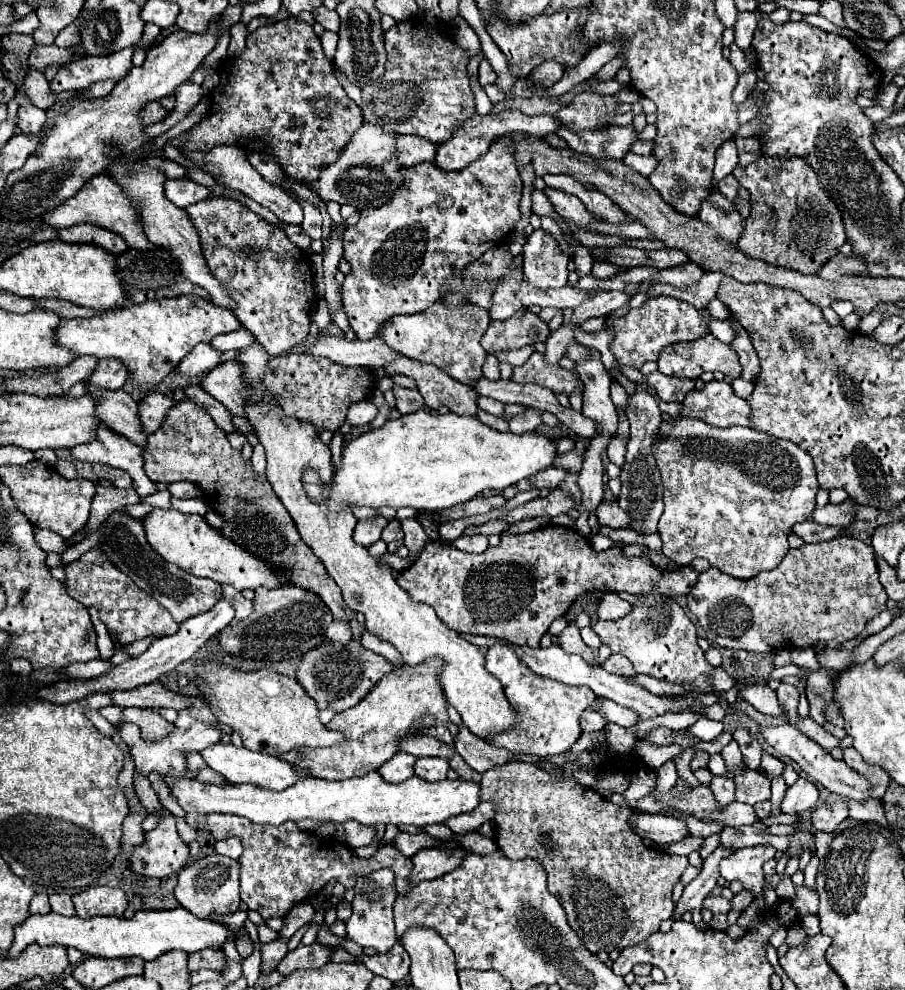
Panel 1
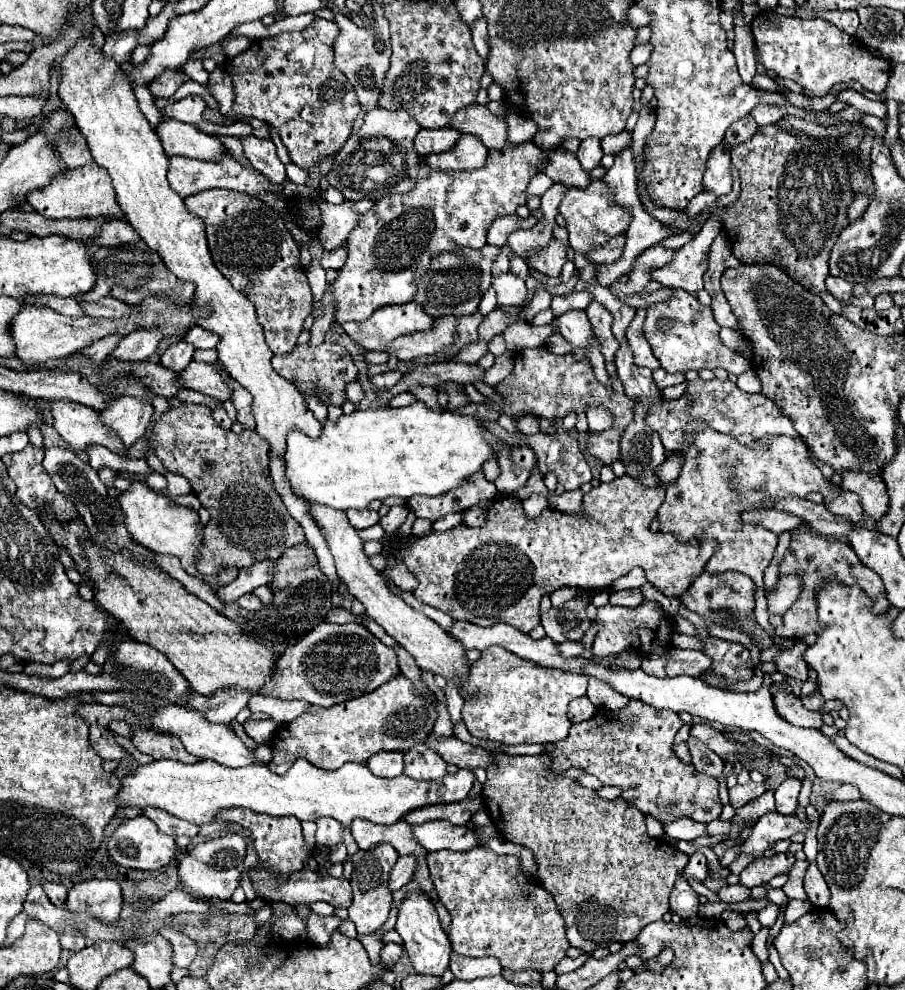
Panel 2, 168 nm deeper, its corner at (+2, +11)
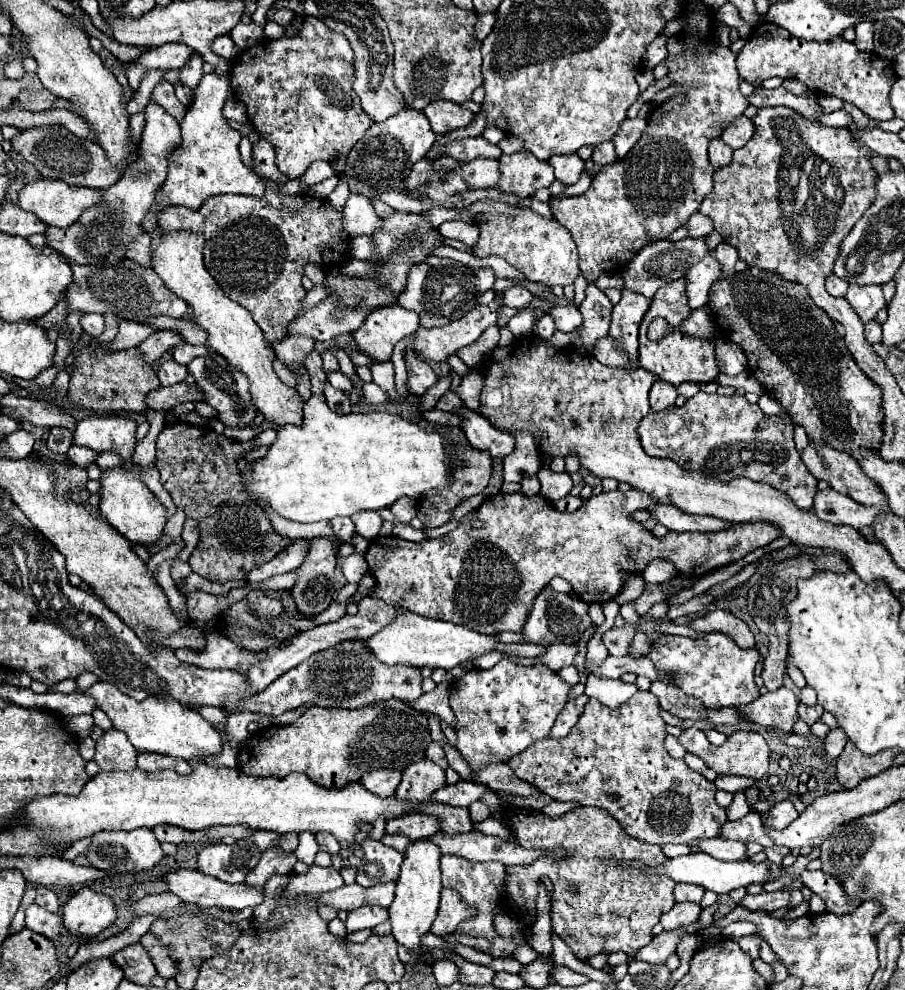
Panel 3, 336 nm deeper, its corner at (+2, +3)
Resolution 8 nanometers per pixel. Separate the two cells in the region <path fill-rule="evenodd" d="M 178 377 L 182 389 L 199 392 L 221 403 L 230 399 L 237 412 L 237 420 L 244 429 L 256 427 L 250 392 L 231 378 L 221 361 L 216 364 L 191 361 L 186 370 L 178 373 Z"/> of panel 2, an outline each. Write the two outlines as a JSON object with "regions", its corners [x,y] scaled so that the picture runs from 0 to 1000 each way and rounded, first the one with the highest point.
{"regions":[[[[211,365],[206,374],[197,377],[197,381],[201,393],[220,396],[244,407],[254,403],[252,391],[248,389],[238,367]]],[[[244,365],[239,366],[239,371],[243,373],[243,381],[246,381],[248,389],[251,389],[254,397],[254,404],[262,416],[262,424],[269,429],[270,433],[281,433],[283,431],[281,420],[278,419],[278,401],[272,392],[269,392],[255,382],[254,378],[249,375]]]]}

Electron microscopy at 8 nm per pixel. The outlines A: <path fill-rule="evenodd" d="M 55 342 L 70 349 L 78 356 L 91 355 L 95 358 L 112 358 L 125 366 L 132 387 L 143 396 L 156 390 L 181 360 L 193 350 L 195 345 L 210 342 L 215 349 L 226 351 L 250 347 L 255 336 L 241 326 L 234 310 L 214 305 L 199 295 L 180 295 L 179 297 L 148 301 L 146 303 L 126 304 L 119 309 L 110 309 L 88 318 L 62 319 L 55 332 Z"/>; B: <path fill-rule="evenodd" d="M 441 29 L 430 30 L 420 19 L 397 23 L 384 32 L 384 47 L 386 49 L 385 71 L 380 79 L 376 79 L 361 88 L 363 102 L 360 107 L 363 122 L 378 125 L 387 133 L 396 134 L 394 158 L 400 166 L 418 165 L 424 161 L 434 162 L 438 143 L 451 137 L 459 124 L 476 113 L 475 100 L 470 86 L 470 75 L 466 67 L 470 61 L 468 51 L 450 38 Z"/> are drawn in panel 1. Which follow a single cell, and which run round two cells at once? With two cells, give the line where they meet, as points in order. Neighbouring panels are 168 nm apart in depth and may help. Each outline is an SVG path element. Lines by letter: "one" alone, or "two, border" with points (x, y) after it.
A: two, border (242, 326), (231, 332), (216, 334), (209, 341)
B: two, border (396, 134), (414, 134), (437, 144)

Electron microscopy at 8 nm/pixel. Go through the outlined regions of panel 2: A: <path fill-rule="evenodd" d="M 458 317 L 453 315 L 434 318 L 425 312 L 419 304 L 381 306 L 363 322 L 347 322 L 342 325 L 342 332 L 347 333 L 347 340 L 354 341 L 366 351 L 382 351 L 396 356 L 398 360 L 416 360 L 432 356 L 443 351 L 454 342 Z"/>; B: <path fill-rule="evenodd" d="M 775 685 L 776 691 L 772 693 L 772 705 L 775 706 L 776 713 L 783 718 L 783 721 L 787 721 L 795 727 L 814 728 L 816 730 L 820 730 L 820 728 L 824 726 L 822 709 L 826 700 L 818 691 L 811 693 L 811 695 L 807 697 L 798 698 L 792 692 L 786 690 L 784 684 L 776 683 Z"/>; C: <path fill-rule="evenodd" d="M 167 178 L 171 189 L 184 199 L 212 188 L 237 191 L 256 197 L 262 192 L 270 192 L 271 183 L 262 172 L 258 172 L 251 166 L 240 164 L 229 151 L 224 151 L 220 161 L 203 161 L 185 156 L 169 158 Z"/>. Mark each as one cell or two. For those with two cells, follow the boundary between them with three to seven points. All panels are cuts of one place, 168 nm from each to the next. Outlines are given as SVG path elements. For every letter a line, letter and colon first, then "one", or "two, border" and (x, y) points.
A: two, border (434, 318), (426, 329), (398, 335), (384, 347), (385, 349)
B: two, border (800, 698), (805, 707), (821, 711)
C: one

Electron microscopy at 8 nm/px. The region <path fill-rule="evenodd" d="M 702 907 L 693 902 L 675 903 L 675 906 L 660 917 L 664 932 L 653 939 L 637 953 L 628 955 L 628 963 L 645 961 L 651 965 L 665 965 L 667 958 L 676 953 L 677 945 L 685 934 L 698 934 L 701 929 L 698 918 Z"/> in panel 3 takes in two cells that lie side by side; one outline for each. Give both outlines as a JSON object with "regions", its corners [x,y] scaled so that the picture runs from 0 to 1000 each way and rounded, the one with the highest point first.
{"regions":[[[[766,911],[746,912],[746,915],[729,926],[729,933],[735,938],[748,939],[771,930],[776,916]]],[[[769,930],[748,939],[730,941],[727,945],[722,945],[719,952],[710,959],[706,959],[699,965],[694,965],[694,973],[713,971],[719,975],[735,975],[737,968],[740,968],[741,964],[747,963],[752,946],[757,943],[771,943],[773,938],[773,931]]]]}

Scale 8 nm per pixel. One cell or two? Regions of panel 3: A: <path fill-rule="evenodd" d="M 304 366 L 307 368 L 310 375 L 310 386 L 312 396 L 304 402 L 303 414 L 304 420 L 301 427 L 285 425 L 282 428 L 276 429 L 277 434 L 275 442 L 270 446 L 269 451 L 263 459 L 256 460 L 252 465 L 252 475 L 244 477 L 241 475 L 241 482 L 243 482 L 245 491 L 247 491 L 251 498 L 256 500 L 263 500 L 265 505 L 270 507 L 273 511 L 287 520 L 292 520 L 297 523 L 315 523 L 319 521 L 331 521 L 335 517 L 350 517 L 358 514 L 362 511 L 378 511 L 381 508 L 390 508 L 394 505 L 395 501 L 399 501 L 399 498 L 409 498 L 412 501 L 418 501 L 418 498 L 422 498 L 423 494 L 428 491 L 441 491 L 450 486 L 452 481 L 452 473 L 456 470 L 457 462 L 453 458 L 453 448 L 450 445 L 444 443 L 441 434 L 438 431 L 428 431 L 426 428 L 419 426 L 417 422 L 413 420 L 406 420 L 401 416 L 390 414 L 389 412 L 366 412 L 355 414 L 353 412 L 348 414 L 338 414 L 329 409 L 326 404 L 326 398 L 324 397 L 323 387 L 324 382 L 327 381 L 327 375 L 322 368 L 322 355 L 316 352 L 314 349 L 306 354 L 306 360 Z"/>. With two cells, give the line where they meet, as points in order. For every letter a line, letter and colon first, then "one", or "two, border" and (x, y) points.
A: one

